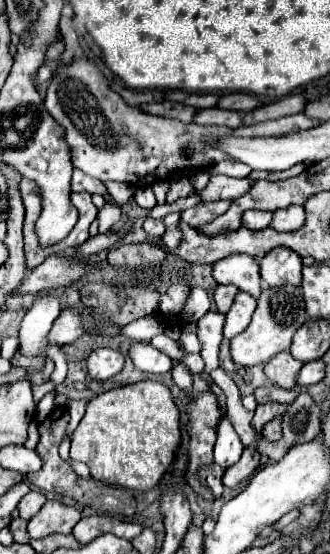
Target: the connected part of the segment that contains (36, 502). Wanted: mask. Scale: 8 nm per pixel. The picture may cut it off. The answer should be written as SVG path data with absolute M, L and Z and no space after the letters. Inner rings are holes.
M29 491L17 505L17 511L23 519L31 519L45 503L45 495L39 493L39 491Z

